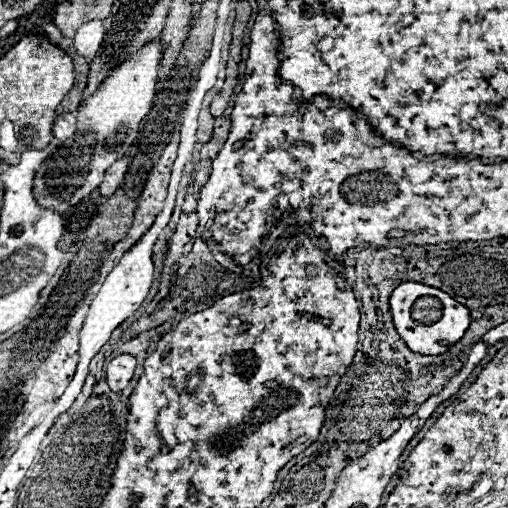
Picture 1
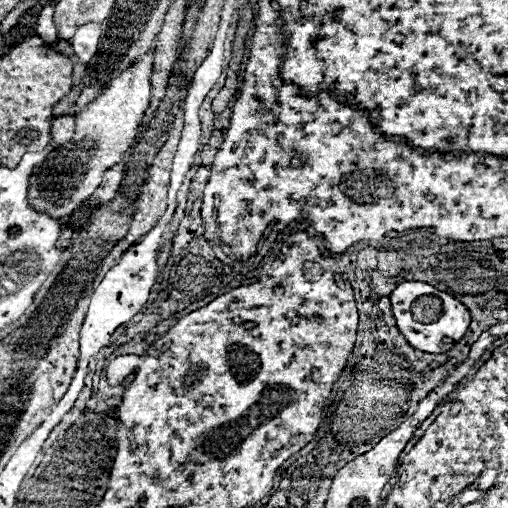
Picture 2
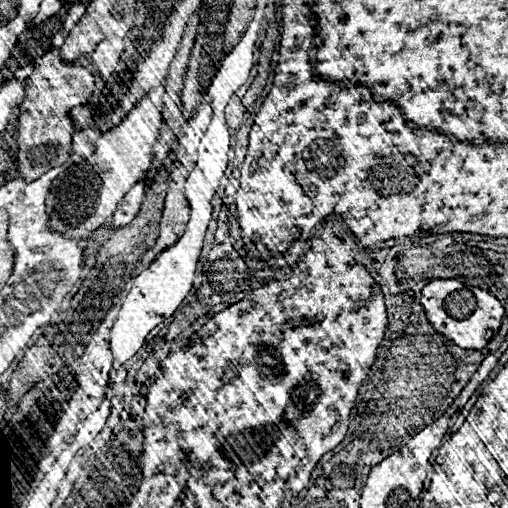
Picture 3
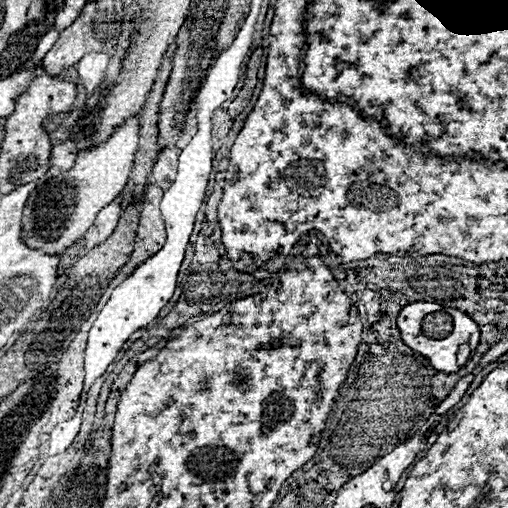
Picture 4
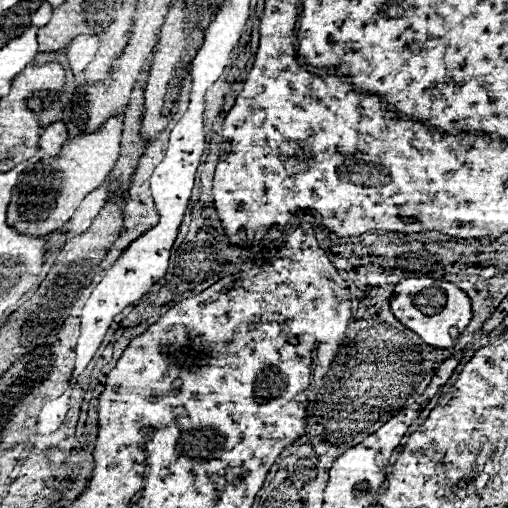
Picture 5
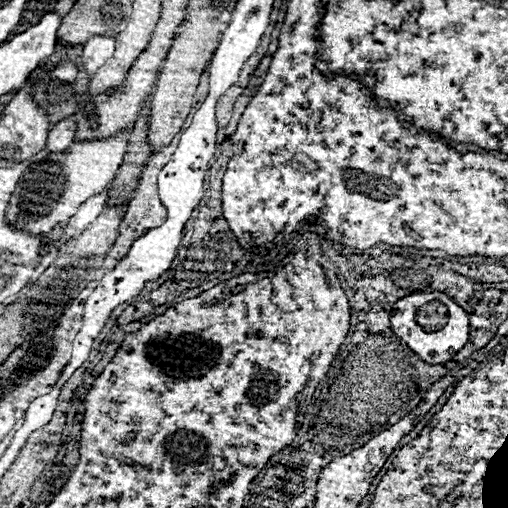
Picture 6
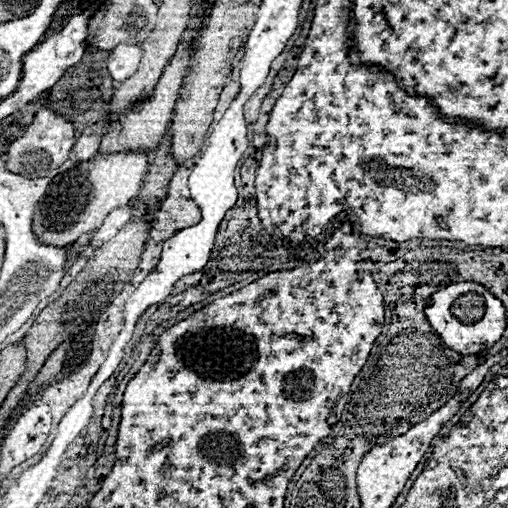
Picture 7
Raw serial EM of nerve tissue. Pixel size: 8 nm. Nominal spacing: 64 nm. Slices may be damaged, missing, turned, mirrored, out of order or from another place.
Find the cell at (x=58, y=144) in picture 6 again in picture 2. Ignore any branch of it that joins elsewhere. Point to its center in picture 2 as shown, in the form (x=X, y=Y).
(x=63, y=127)

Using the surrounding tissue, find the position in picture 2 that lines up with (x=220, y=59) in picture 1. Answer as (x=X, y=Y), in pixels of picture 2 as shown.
(x=220, y=59)

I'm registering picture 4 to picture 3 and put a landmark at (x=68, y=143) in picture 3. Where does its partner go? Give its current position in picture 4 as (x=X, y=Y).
(x=50, y=154)

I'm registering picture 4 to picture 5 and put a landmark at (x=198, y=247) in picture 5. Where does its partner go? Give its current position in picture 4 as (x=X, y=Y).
(x=206, y=268)

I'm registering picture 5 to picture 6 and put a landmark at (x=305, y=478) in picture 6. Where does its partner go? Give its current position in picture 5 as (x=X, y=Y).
(x=316, y=467)

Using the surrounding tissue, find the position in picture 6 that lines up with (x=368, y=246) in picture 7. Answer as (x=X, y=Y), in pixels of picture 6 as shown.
(x=335, y=249)

